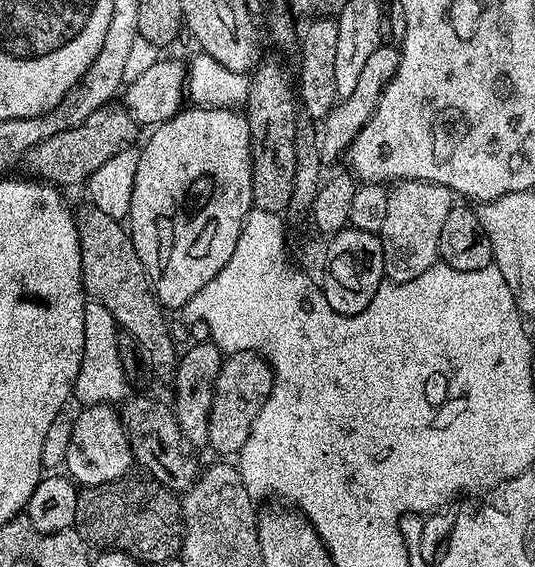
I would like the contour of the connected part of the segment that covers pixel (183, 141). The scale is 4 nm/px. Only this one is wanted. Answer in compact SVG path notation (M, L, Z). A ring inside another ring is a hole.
M182 108L171 120L152 130L149 142L139 149L139 167L131 191L127 218L129 238L153 284L153 293L166 310L184 310L185 305L231 259L243 223L253 204L253 144L244 112L236 108Z

